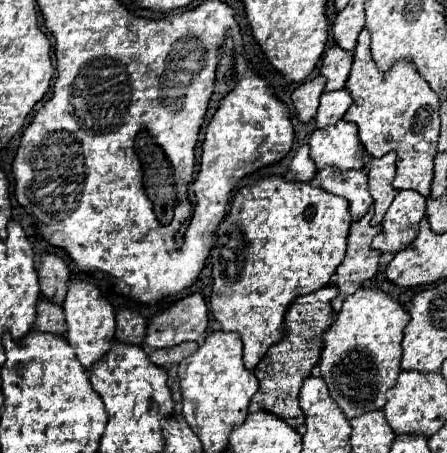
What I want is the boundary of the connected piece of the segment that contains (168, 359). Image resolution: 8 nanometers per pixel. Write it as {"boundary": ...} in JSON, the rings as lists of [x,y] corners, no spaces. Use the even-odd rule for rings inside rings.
{"boundary":[[[183,342],[183,344],[177,344],[175,348],[163,348],[163,350],[153,350],[149,354],[151,362],[161,366],[167,374],[169,374],[169,380],[167,380],[167,386],[169,390],[173,392],[173,400],[179,402],[181,400],[181,392],[179,392],[179,378],[177,378],[177,368],[179,368],[179,362],[193,354],[197,350],[197,342]]]}

